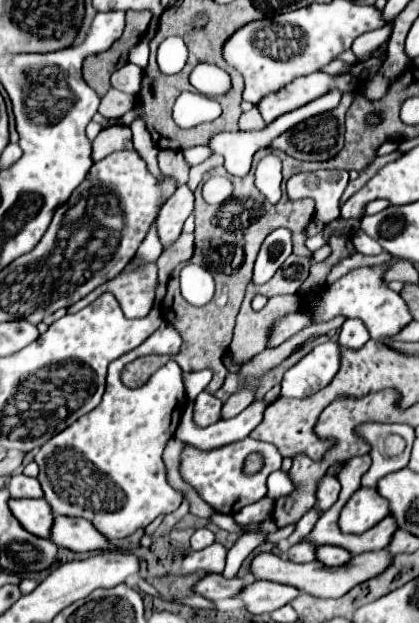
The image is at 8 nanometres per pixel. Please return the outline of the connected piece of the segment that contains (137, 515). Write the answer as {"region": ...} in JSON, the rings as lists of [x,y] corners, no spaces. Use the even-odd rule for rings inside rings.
{"region":[[[163,321],[157,331],[153,331],[139,347],[131,349],[123,357],[115,359],[109,365],[107,371],[107,387],[103,393],[103,401],[91,415],[83,415],[83,419],[77,419],[71,427],[55,435],[55,439],[49,439],[45,447],[35,455],[35,461],[39,465],[39,483],[45,493],[47,503],[51,505],[55,515],[65,515],[65,517],[83,517],[91,521],[103,535],[107,535],[111,541],[113,539],[123,539],[131,533],[135,533],[139,527],[147,527],[157,515],[161,513],[173,513],[181,501],[183,493],[173,489],[167,481],[167,469],[163,461],[163,451],[169,439],[175,435],[175,429],[181,421],[181,415],[185,409],[181,409],[187,403],[183,379],[181,379],[181,369],[177,363],[169,361],[163,365],[159,371],[155,371],[149,381],[137,389],[129,389],[121,383],[119,373],[121,369],[143,355],[175,355],[179,353],[181,347],[181,335],[177,333],[175,325],[169,321]]]}

